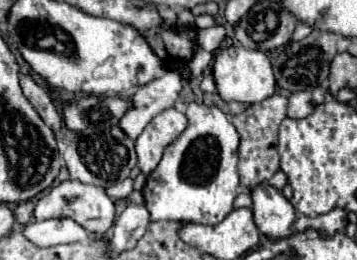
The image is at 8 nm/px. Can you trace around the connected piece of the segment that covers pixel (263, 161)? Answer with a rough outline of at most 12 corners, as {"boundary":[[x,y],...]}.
{"boundary":[[287,96],[251,104],[231,122],[239,132],[241,186],[279,170],[277,132]]}

